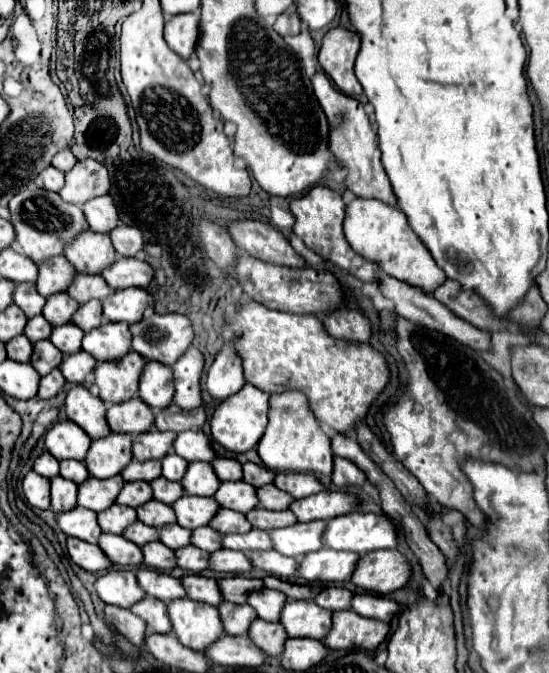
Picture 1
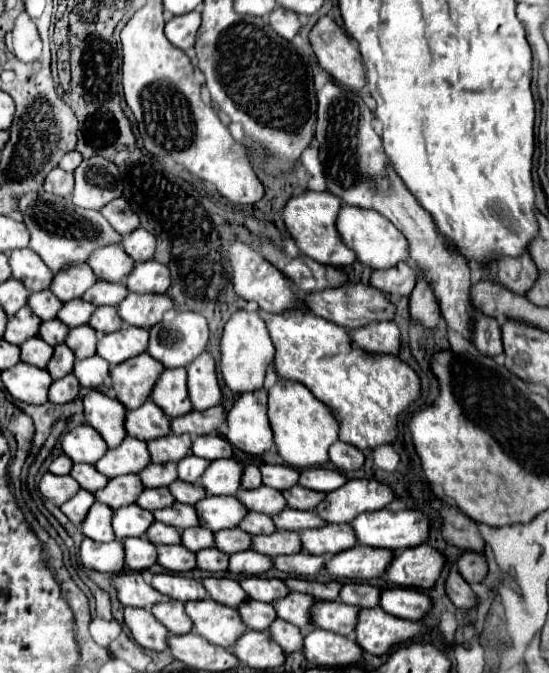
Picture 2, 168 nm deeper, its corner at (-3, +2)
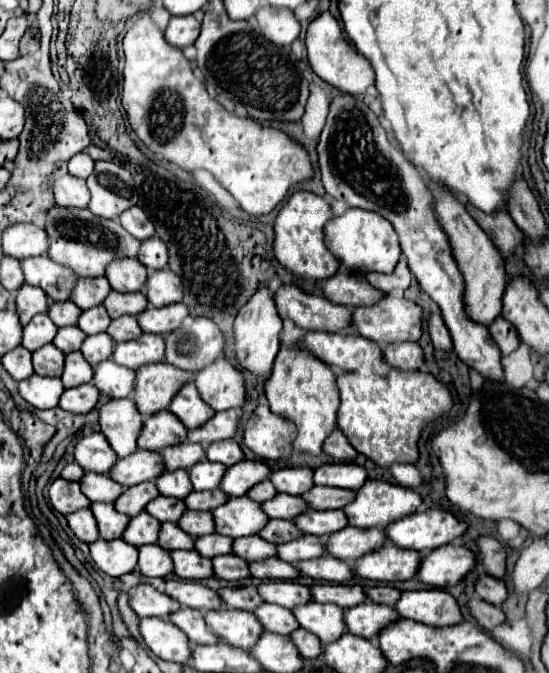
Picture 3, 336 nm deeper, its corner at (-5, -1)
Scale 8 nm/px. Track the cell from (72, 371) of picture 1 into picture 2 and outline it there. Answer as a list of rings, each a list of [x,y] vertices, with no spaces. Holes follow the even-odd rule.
[[[93,355],[93,357],[77,361],[73,367],[73,375],[79,379],[83,387],[97,389],[109,377],[109,365],[99,355]]]

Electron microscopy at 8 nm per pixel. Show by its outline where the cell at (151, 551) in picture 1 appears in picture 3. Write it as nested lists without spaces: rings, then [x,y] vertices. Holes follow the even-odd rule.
[[[173,550],[171,552],[173,564],[175,564],[175,574],[185,580],[203,580],[203,578],[213,578],[213,562],[197,550]]]

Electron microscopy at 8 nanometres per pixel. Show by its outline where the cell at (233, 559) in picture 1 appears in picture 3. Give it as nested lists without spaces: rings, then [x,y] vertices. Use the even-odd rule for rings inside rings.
[[[267,558],[261,562],[251,562],[251,576],[261,580],[295,580],[299,578],[297,568],[293,564],[281,562],[279,558]]]

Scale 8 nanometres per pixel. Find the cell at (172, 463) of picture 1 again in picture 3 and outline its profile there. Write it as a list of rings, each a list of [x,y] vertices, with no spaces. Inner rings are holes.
[[[203,460],[203,462],[197,462],[191,468],[189,478],[191,478],[195,490],[215,490],[215,488],[219,488],[225,470],[227,468],[221,466],[221,464],[217,464],[217,462]]]

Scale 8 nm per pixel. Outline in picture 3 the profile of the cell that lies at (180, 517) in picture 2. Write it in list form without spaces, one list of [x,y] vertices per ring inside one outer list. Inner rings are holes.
[[[187,510],[181,520],[179,520],[179,528],[185,530],[189,536],[199,538],[205,534],[215,532],[213,526],[213,514],[211,512],[197,512],[197,510]]]

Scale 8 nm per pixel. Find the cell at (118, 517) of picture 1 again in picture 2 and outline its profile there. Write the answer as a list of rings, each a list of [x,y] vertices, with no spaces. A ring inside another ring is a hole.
[[[127,505],[113,513],[113,531],[119,541],[127,537],[141,537],[153,521],[151,511],[141,509],[139,505]]]

